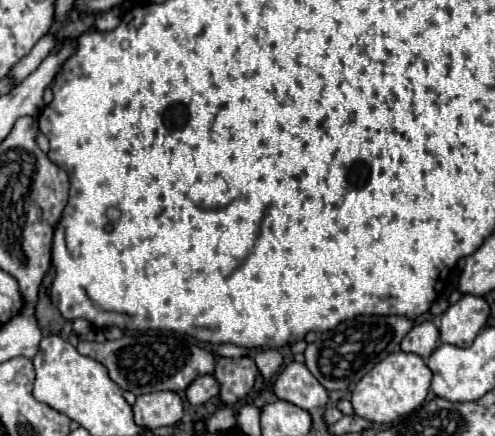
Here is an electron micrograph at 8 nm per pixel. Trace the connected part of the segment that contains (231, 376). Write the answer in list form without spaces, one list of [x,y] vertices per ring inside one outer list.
[[[220,357],[216,361],[214,377],[220,383],[220,401],[234,407],[246,401],[258,377],[258,367],[252,357]]]

